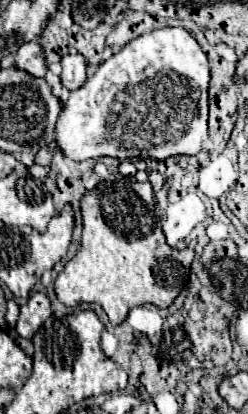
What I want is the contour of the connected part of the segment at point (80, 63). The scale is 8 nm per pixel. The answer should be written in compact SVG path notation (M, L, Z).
M66 54L60 64L60 80L68 90L76 90L86 82L86 58L82 54Z

